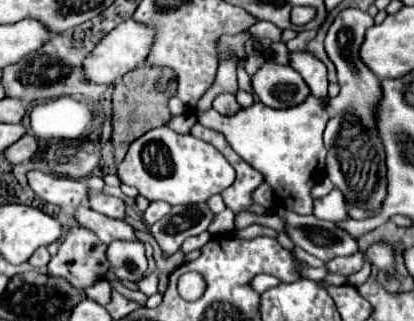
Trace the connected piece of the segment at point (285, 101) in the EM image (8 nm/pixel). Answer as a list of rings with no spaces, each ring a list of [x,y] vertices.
[[[265,63],[253,77],[253,89],[259,101],[273,109],[287,109],[309,97],[307,83],[289,65]]]

